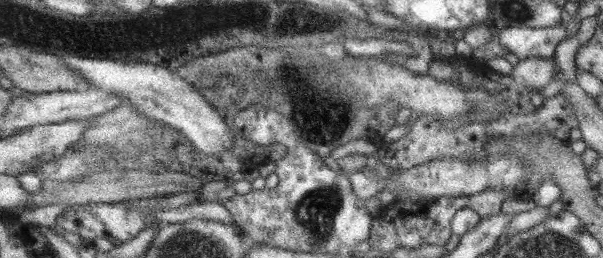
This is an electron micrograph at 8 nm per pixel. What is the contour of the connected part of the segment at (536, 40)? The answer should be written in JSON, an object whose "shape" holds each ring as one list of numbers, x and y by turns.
{"shape":[[564,23,554,27,531,28,526,26,506,26,495,29,504,51,519,59,553,58,556,45,567,37]]}

